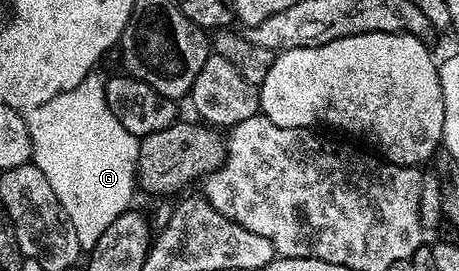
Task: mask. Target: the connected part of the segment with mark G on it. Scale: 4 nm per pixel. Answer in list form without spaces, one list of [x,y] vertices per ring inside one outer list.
[[[98,74],[86,76],[77,86],[73,86],[73,90],[62,92],[57,98],[49,98],[49,102],[30,109],[25,119],[33,163],[41,170],[41,174],[45,174],[49,186],[53,186],[53,194],[57,194],[63,215],[73,222],[80,249],[89,250],[115,219],[132,207],[131,195],[137,192],[135,171],[139,165],[140,137],[129,134],[129,130],[117,122],[105,100],[104,77]]]

